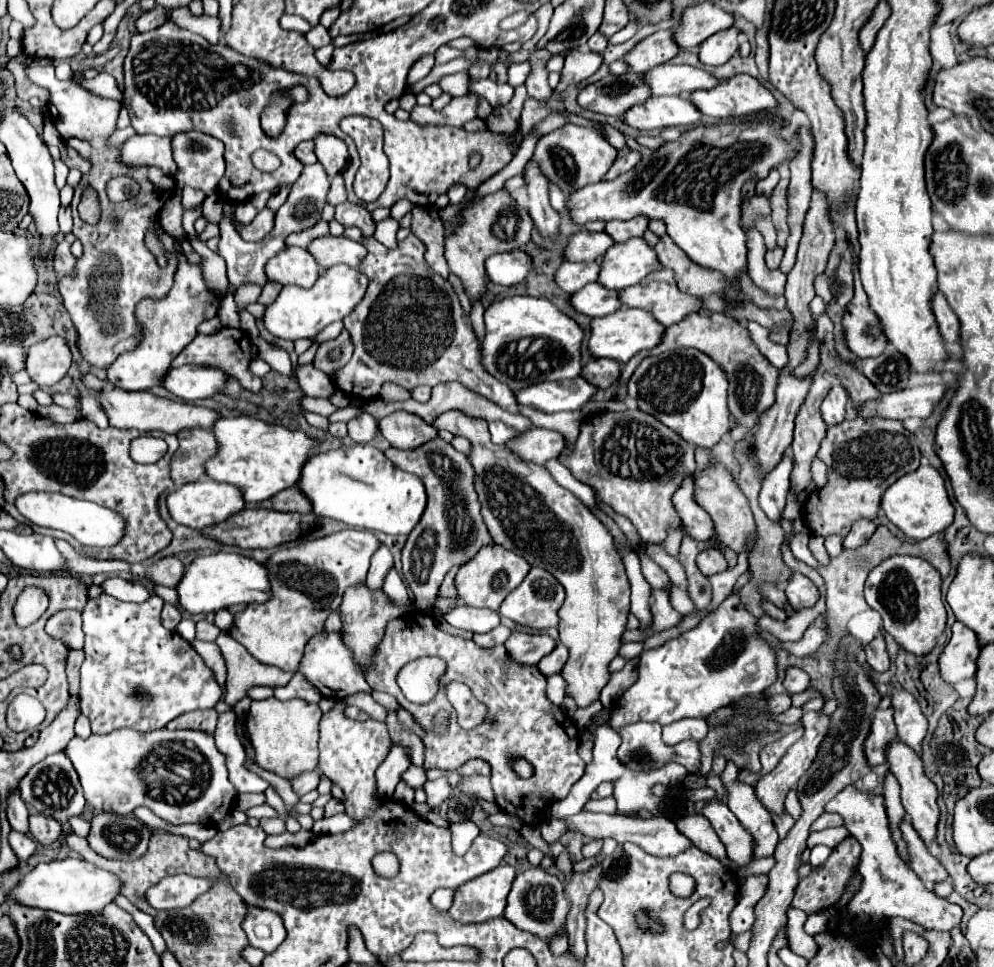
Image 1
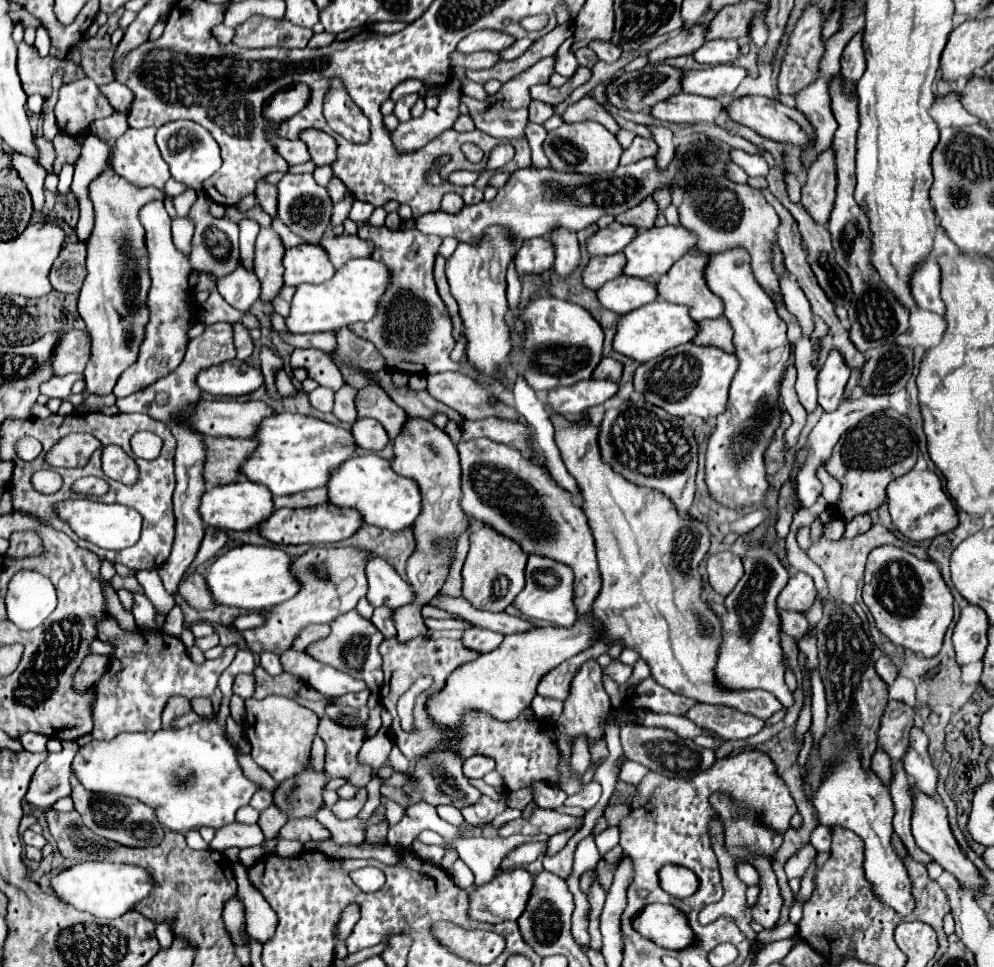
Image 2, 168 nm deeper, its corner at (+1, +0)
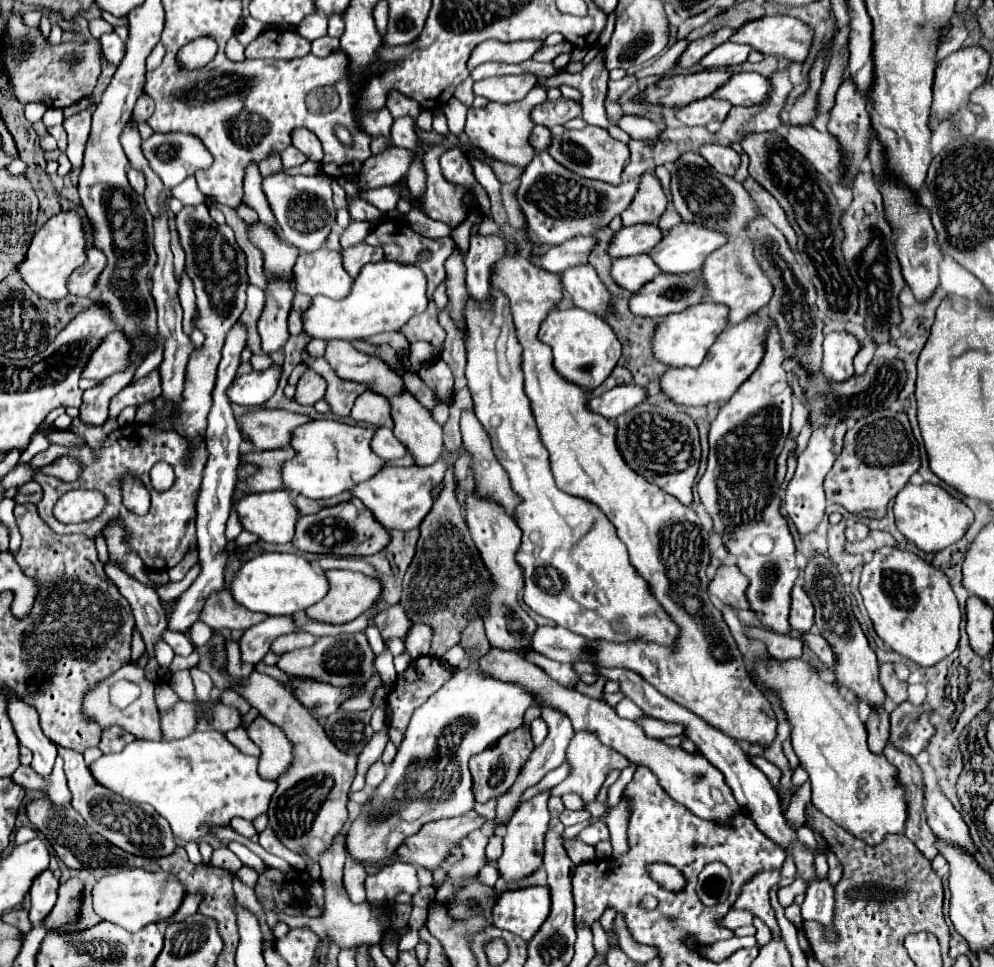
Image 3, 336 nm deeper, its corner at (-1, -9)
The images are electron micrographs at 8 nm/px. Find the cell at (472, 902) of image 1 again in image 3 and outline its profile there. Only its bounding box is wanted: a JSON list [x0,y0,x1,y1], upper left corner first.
[492,886,550,940]

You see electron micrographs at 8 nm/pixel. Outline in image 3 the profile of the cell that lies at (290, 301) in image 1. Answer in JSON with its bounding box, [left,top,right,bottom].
[302,260,428,340]

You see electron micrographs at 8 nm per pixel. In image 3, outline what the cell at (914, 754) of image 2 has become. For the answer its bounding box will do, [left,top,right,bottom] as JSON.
[924,792,976,852]

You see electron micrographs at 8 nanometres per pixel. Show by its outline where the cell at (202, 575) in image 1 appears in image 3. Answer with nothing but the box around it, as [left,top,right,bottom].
[230,552,328,616]

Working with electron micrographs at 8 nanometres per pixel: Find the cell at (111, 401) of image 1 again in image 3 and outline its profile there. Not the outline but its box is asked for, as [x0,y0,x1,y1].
[236,408,310,450]

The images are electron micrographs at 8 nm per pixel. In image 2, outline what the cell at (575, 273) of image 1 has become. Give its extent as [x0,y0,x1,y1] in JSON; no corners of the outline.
[584,253,626,289]

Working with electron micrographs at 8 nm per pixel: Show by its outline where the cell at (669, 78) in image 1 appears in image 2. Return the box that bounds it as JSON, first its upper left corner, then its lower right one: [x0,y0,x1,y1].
[682,63,748,103]

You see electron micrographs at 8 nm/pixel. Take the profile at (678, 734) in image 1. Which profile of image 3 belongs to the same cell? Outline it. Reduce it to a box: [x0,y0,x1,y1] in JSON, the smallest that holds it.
[616,698,646,720]

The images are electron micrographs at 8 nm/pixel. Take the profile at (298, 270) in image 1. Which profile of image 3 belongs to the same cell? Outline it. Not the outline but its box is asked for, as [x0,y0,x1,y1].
[292,248,352,300]

